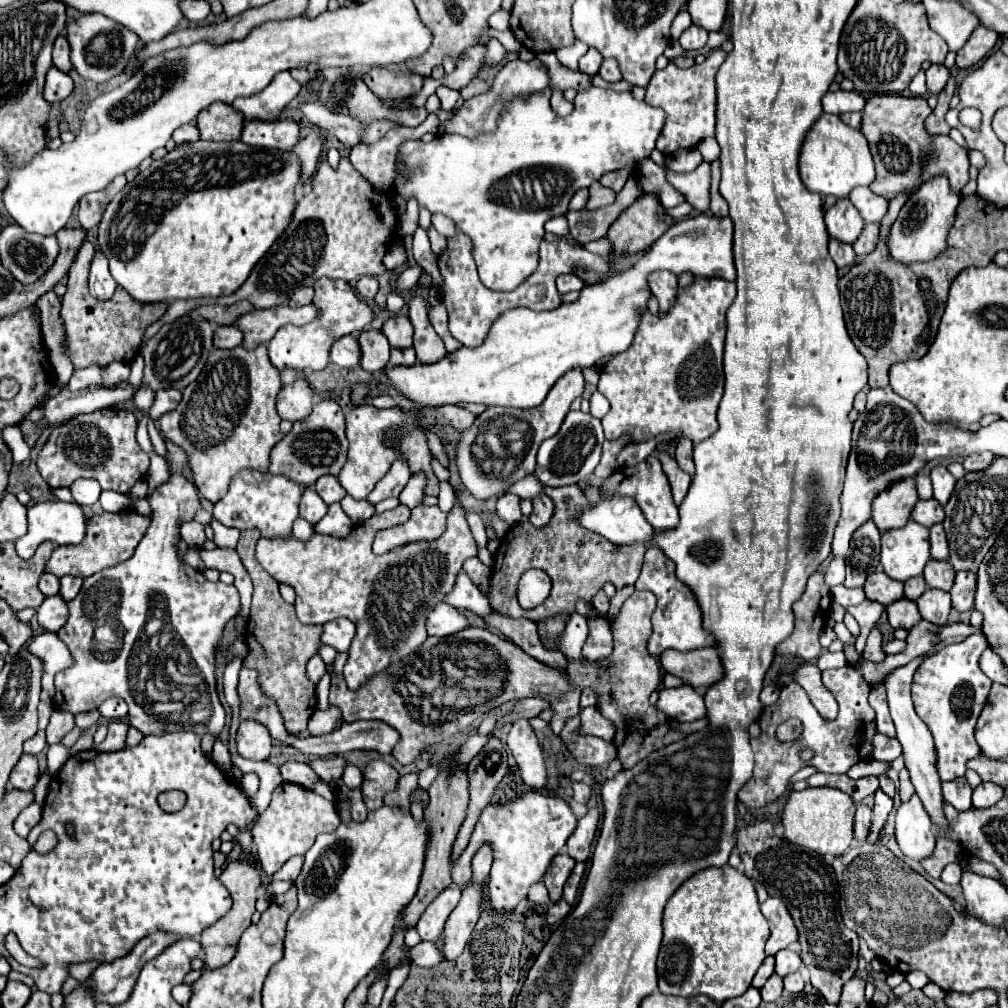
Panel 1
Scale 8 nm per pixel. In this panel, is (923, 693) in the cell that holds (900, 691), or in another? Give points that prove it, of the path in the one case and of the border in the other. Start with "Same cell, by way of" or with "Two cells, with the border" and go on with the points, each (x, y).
Two cells, with the border (930, 653), (929, 657), (926, 657), (924, 662), (918, 667), (913, 678), (911, 690), (916, 713), (928, 726), (934, 740), (935, 770), (938, 772)

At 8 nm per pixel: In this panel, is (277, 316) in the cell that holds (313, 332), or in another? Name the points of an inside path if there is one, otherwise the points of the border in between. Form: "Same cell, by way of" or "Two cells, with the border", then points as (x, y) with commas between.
Two cells, with the border (267, 344), (272, 340), (272, 337), (278, 332), (280, 327), (289, 324), (304, 326), (317, 319), (317, 316), (320, 315), (320, 309), (313, 302)

